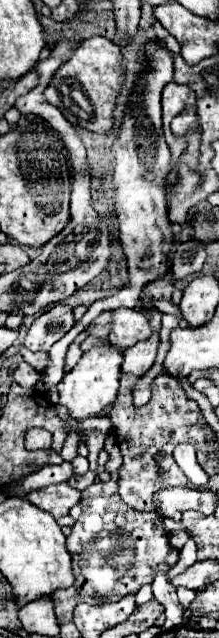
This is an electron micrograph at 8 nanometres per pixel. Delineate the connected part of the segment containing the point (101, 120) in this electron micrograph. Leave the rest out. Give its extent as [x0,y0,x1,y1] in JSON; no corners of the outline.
[43,36,123,132]

